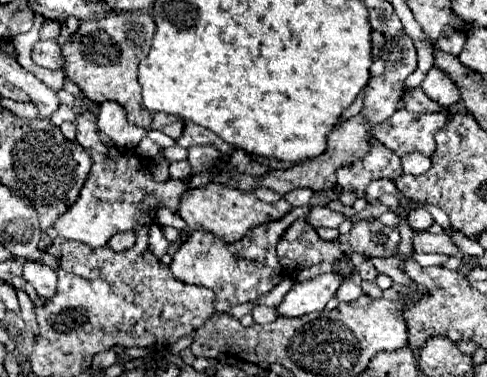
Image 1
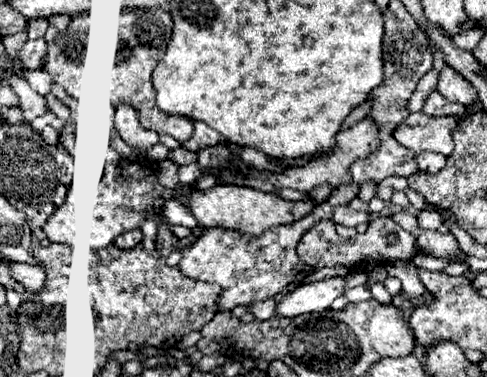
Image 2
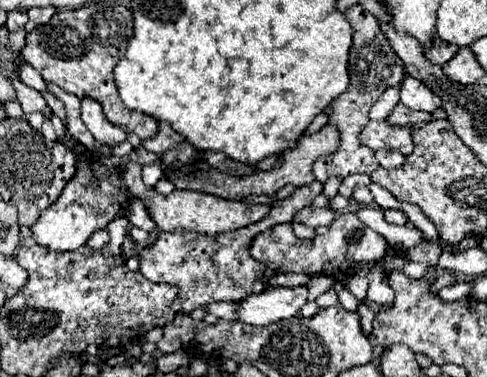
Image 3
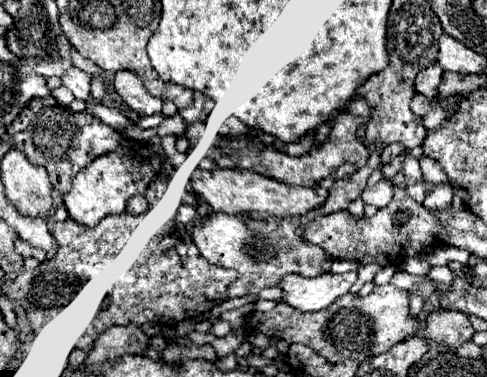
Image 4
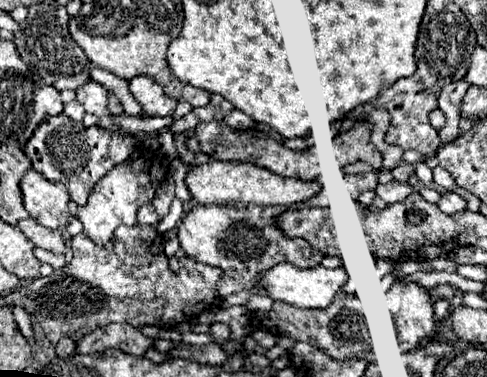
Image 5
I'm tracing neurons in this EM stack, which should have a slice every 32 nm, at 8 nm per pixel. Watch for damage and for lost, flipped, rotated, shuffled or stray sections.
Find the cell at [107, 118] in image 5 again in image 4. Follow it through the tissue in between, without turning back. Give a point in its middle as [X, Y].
[78, 82]

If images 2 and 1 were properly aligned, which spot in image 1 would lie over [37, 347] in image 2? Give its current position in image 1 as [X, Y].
[49, 350]

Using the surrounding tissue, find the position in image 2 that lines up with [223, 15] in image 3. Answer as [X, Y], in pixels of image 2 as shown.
[253, 17]

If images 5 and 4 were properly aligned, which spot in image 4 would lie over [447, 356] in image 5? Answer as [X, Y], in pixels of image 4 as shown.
[416, 358]

